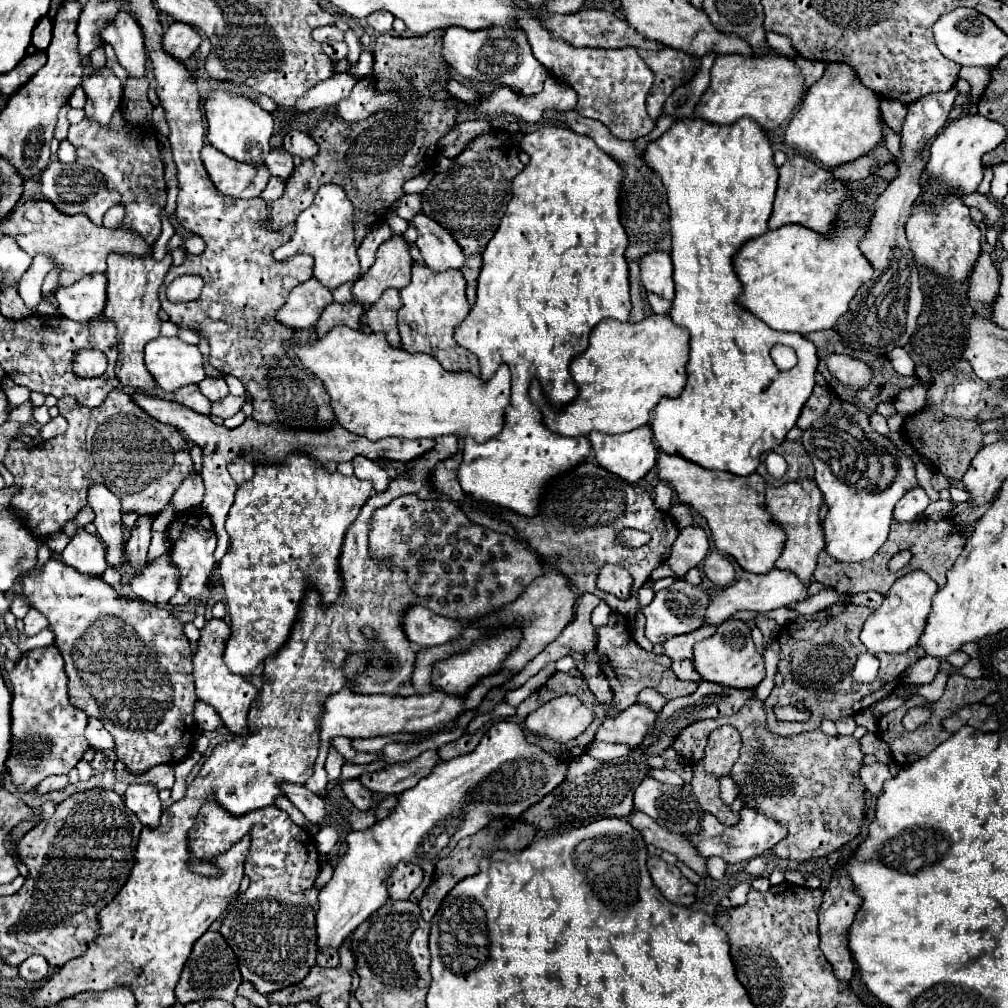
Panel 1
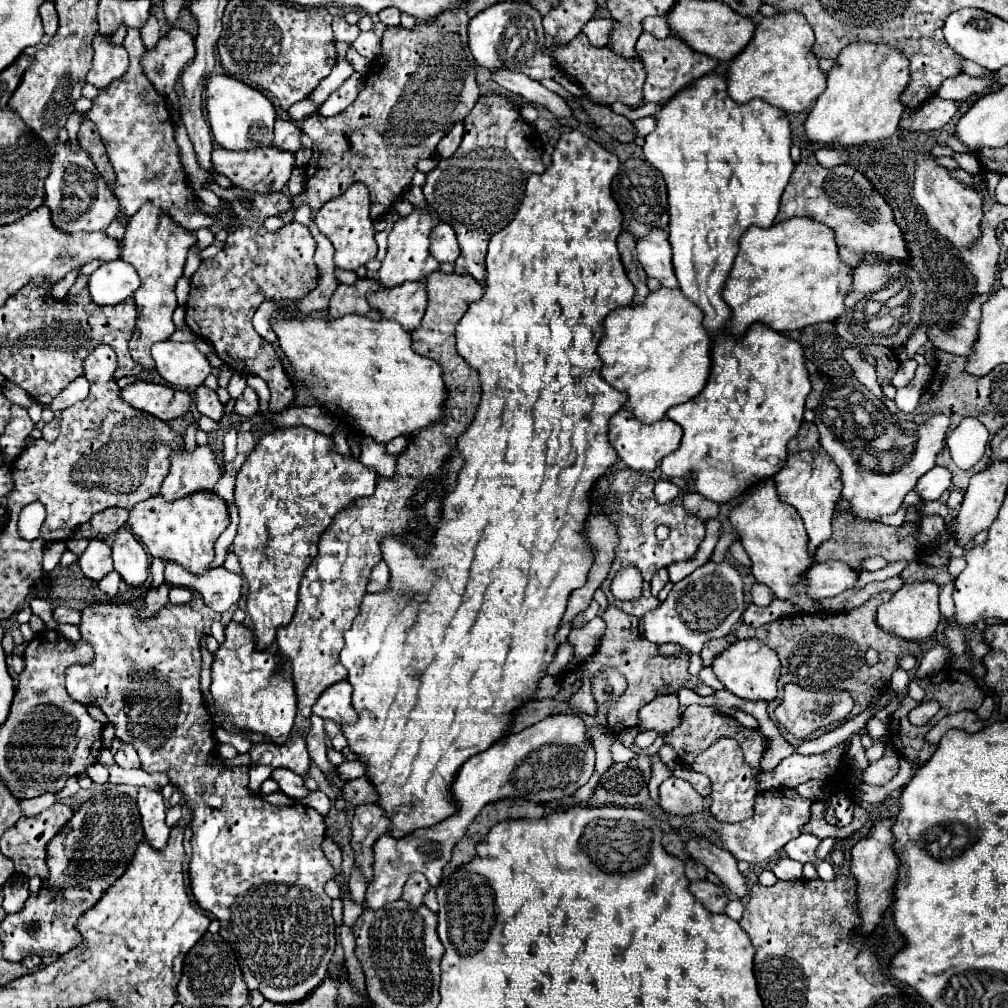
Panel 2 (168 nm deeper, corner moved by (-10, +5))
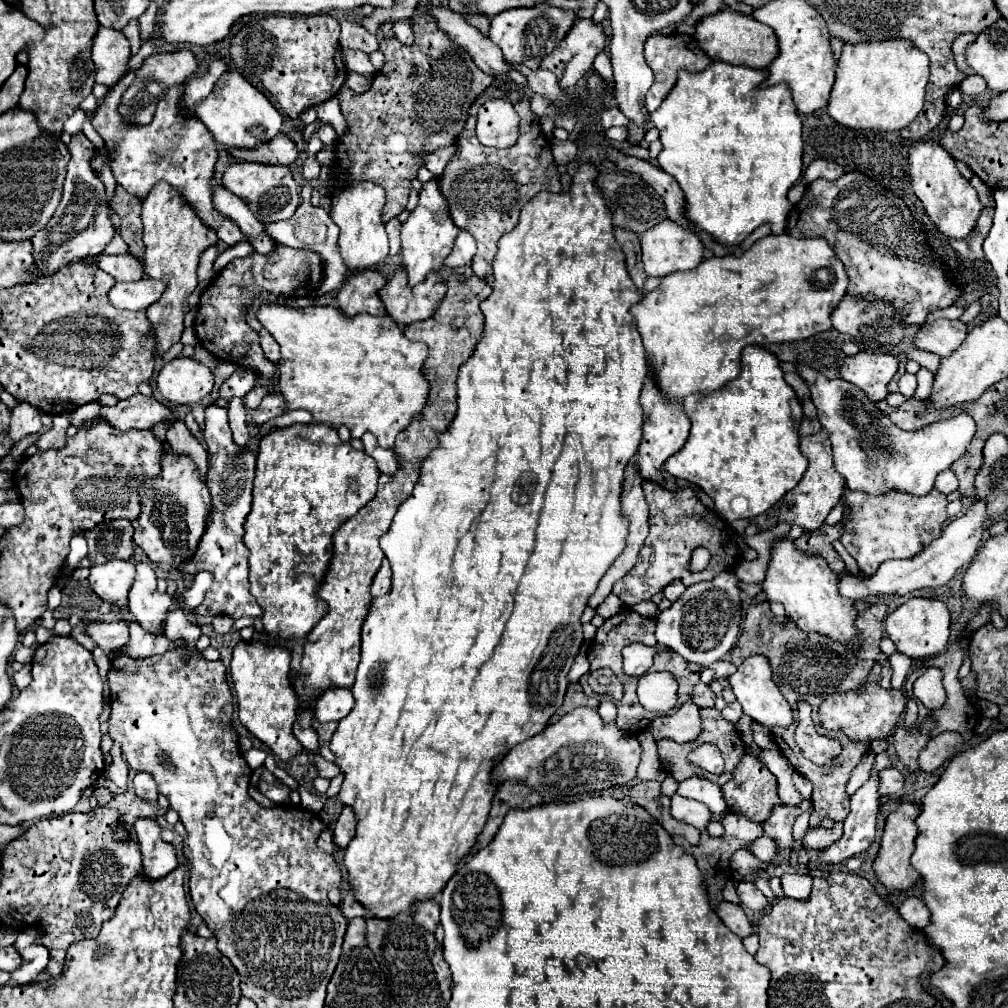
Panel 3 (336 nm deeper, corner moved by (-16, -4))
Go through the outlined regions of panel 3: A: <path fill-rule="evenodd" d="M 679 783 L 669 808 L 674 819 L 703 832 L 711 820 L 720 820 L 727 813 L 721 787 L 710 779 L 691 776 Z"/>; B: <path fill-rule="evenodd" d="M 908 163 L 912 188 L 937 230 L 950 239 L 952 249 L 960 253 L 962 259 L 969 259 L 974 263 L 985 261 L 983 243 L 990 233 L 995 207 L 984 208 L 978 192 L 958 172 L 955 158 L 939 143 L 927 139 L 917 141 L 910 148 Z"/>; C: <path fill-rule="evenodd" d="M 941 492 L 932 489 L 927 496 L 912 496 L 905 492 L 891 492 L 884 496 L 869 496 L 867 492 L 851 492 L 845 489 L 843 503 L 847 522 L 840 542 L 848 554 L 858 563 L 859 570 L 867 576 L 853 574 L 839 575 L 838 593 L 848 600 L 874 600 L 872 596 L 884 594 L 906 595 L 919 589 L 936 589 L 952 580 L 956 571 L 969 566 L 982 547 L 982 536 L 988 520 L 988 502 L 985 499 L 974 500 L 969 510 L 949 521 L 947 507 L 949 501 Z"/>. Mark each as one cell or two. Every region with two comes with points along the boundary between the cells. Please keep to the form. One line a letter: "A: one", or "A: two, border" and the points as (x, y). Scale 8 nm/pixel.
A: two, border (677, 793), (700, 801), (709, 810), (712, 819)
B: two, border (985, 209), (979, 214), (974, 226), (965, 237), (962, 239), (950, 239)
C: two, border (949, 521), (942, 527), (940, 535), (916, 555), (886, 559), (873, 573), (867, 575)

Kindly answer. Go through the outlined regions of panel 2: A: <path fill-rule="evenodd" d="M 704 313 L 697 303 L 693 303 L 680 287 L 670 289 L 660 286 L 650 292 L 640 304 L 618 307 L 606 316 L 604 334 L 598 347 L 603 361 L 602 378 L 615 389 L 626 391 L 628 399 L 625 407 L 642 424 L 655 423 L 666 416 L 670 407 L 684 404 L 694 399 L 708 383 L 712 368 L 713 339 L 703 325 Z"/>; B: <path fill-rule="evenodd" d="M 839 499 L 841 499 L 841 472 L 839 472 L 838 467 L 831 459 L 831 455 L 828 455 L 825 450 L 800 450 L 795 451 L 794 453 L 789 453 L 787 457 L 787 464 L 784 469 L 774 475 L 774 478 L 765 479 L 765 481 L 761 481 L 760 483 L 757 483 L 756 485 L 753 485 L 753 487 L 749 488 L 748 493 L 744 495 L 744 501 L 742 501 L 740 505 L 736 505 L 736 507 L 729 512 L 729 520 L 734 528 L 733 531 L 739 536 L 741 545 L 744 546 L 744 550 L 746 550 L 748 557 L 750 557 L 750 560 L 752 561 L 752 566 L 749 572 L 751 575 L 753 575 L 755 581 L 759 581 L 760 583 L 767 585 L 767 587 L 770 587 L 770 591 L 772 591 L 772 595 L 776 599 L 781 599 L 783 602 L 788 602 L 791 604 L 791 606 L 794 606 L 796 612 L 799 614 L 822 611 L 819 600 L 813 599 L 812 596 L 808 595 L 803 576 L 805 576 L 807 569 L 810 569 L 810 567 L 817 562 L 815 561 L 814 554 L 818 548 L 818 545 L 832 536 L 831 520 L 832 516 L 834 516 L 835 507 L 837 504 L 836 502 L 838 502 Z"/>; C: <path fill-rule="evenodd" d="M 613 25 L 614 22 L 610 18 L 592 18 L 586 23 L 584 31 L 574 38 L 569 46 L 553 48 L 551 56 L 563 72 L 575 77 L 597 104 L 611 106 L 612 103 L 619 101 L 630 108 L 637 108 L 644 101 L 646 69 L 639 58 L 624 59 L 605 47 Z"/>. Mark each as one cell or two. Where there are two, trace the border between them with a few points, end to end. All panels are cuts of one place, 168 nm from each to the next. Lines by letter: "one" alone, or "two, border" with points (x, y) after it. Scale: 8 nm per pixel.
A: one
B: two, border (773, 478), (777, 497), (801, 518), (808, 538), (807, 548), (813, 555)
C: two, border (584, 31), (584, 35), (591, 45), (604, 46)

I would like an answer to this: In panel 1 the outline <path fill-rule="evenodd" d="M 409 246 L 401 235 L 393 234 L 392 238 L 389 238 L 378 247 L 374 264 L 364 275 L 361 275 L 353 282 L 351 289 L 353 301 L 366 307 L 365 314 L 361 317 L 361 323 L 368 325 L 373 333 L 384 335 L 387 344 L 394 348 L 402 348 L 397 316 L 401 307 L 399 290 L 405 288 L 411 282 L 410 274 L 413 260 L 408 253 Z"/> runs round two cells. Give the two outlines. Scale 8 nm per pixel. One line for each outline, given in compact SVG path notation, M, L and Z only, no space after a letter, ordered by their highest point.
M397 234L382 243L376 251L374 264L353 282L353 301L367 308L378 302L388 288L401 290L408 286L413 263L408 253L409 246L401 235Z
M388 288L380 296L378 302L365 309L361 323L368 325L373 333L384 335L387 344L394 348L402 348L398 331L397 316L401 307L399 290Z

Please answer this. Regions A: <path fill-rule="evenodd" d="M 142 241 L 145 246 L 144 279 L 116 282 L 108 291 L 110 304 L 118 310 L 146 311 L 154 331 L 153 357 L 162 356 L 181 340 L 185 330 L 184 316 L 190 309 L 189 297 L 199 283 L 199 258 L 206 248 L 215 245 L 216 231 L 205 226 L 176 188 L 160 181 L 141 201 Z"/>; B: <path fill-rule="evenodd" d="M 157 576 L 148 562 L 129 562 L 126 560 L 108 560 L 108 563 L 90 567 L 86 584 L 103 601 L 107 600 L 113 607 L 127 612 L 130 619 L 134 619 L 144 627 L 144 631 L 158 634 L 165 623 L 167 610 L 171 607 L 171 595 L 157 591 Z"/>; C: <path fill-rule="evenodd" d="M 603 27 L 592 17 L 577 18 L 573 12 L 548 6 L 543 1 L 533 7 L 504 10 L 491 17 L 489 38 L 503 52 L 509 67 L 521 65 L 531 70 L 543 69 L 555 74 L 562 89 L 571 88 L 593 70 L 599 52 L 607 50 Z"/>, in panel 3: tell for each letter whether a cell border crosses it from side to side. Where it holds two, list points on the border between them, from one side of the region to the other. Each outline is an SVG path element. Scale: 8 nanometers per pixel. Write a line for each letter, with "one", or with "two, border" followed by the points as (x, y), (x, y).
A: two, border (145, 277), (160, 280), (165, 286), (159, 297), (146, 310)
B: two, border (135, 564), (133, 582), (127, 591), (126, 611)
C: two, border (577, 18), (554, 46), (553, 50), (541, 60), (540, 67)

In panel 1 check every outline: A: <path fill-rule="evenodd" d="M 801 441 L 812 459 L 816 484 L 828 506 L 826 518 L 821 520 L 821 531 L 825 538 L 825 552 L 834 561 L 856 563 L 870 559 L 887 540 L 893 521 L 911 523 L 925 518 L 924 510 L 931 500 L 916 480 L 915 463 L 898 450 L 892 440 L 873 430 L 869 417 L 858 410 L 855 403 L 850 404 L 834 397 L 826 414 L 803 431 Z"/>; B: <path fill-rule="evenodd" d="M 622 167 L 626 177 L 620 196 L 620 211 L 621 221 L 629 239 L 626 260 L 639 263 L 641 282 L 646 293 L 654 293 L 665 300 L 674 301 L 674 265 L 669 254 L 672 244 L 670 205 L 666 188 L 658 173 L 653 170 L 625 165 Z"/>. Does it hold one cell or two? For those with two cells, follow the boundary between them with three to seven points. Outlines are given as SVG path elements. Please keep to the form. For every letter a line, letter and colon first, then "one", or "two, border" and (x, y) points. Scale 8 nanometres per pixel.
A: two, border (919, 485), (910, 489), (894, 505), (892, 510), (893, 520)
B: two, border (668, 252), (661, 250), (650, 251), (639, 262)

